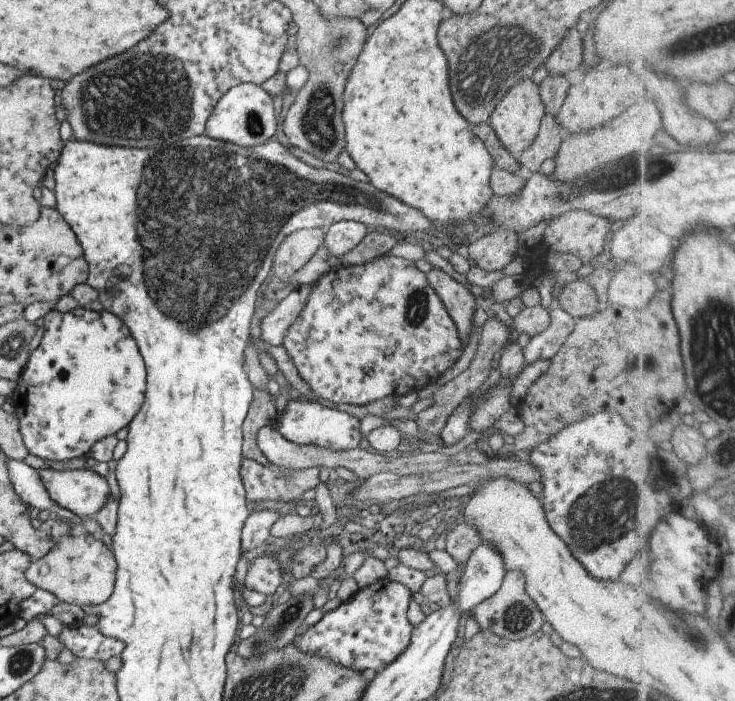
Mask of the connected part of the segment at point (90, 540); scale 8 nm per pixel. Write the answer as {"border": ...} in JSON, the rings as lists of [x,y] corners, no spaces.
{"border":[[[80,530],[53,544],[53,550],[49,550],[49,554],[45,554],[43,558],[31,561],[29,568],[25,570],[25,578],[35,589],[49,592],[59,602],[81,608],[83,605],[103,604],[111,597],[115,568],[112,551],[101,540],[95,540],[93,536]]]}

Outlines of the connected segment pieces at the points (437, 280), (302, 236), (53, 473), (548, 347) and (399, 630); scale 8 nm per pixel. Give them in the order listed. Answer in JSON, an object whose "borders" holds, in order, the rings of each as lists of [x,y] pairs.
{"borders":[[[[432,267],[424,276],[451,318],[463,352],[471,333],[473,312],[479,303],[465,286],[455,282],[449,274],[439,268]]],[[[299,228],[288,233],[272,257],[271,276],[279,281],[287,281],[295,271],[305,266],[318,247],[324,246],[324,233],[319,228]]],[[[50,466],[45,469],[37,469],[41,478],[41,484],[47,492],[49,500],[57,503],[65,510],[69,510],[78,517],[92,518],[104,504],[107,504],[110,492],[105,478],[102,478],[92,470],[81,468],[80,470],[69,470],[62,466]]],[[[557,305],[548,312],[548,318],[545,330],[531,336],[522,350],[525,367],[536,360],[551,359],[573,329],[575,319]]],[[[382,579],[359,589],[338,608],[325,612],[319,622],[303,630],[297,637],[297,648],[316,658],[329,658],[349,671],[361,672],[372,679],[407,648],[412,626],[405,616],[409,598],[413,594],[397,582]]]]}

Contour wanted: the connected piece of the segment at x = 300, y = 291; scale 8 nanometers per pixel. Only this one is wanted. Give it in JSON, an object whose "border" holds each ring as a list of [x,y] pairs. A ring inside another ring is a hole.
{"border":[[[311,283],[296,286],[288,291],[286,296],[281,298],[261,321],[257,338],[270,346],[280,344],[281,338],[285,334],[285,328],[289,328],[289,324],[293,322],[293,318],[301,310],[301,306],[305,306],[309,292],[311,292]]]}

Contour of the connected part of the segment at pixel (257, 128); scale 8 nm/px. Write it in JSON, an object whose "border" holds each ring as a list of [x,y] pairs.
{"border":[[[241,83],[229,88],[213,106],[205,122],[203,135],[219,142],[237,145],[241,149],[252,149],[269,141],[275,134],[275,118],[278,106],[261,86],[253,83]]]}

